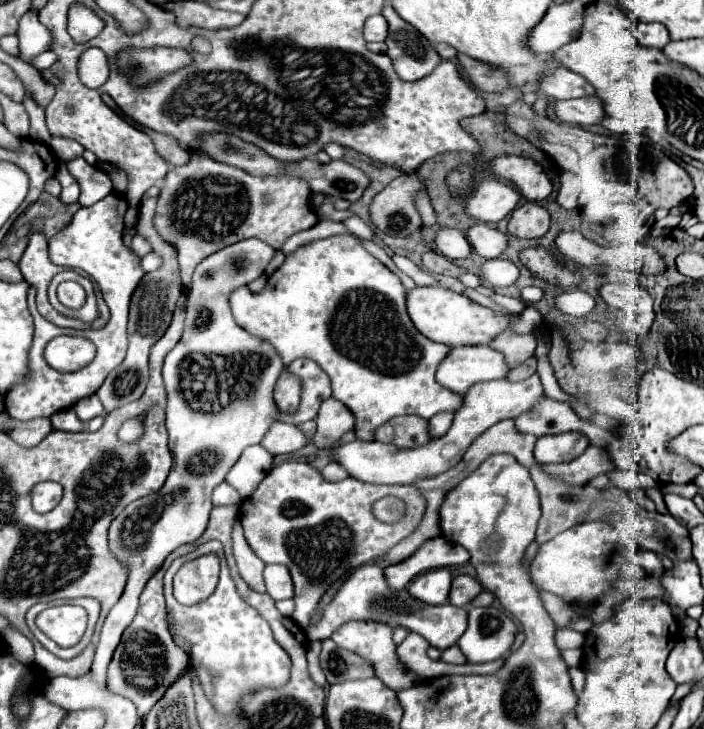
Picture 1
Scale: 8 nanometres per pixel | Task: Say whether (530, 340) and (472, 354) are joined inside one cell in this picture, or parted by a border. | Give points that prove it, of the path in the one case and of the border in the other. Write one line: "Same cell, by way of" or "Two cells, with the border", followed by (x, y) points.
Two cells, with the border (490, 344), (490, 347), (492, 347), (492, 349), (496, 349), (496, 351), (499, 351), (504, 356), (506, 365), (509, 367), (509, 369)

